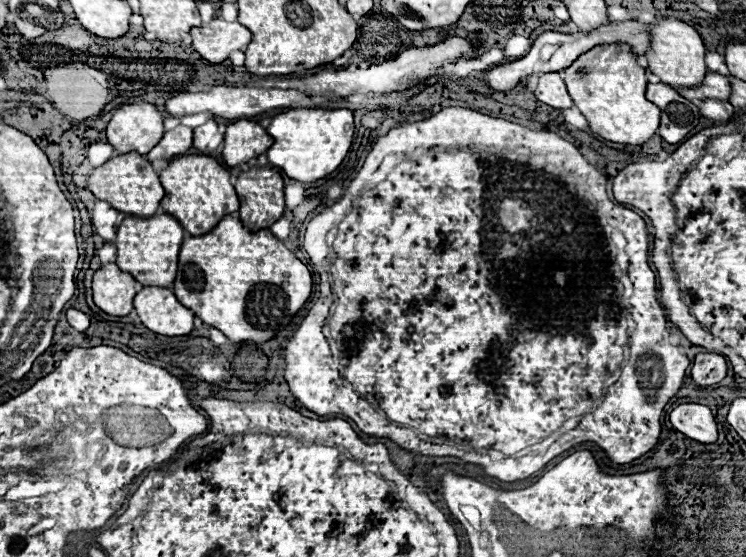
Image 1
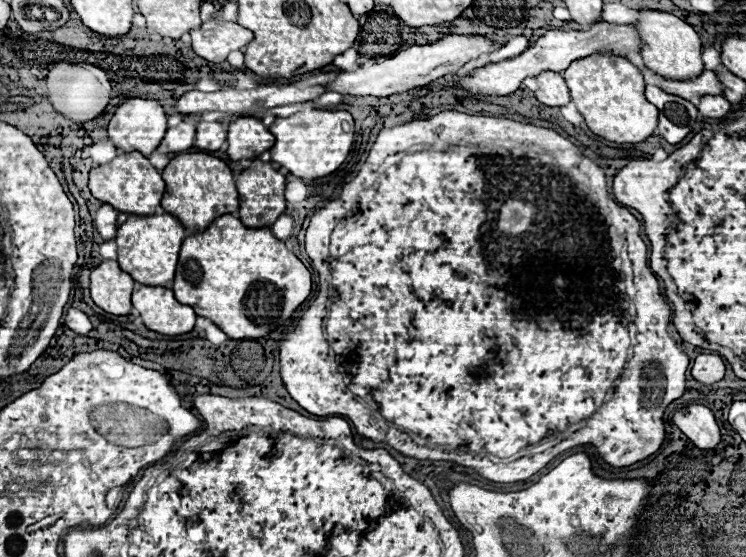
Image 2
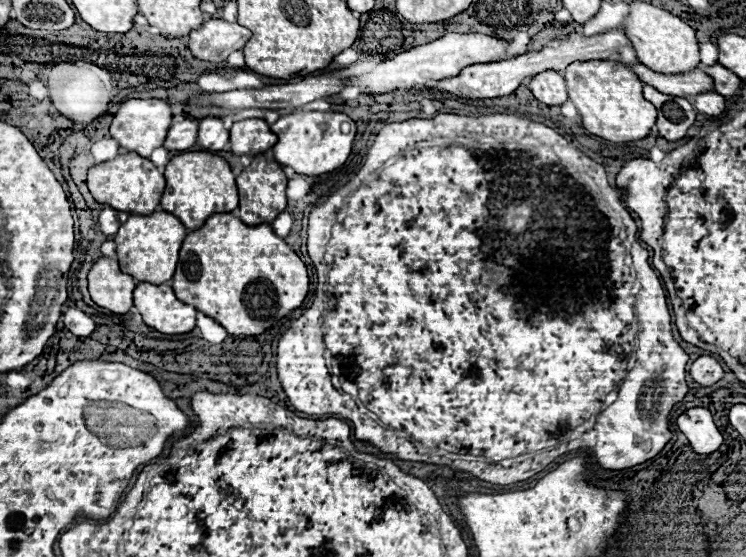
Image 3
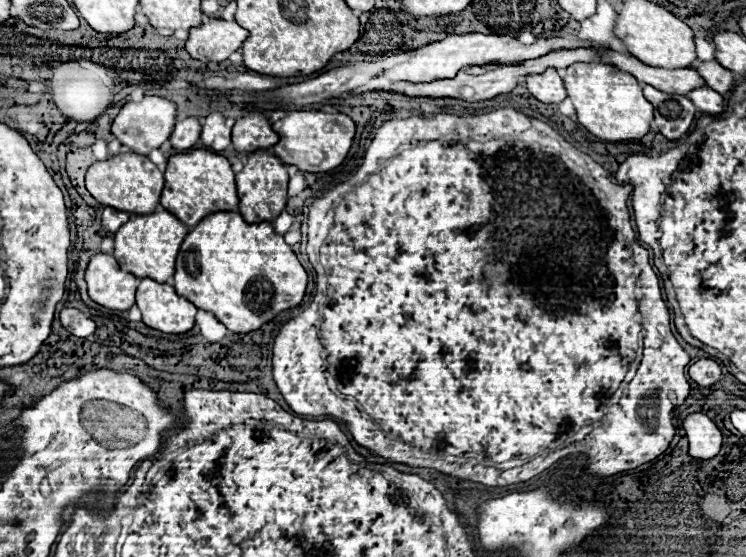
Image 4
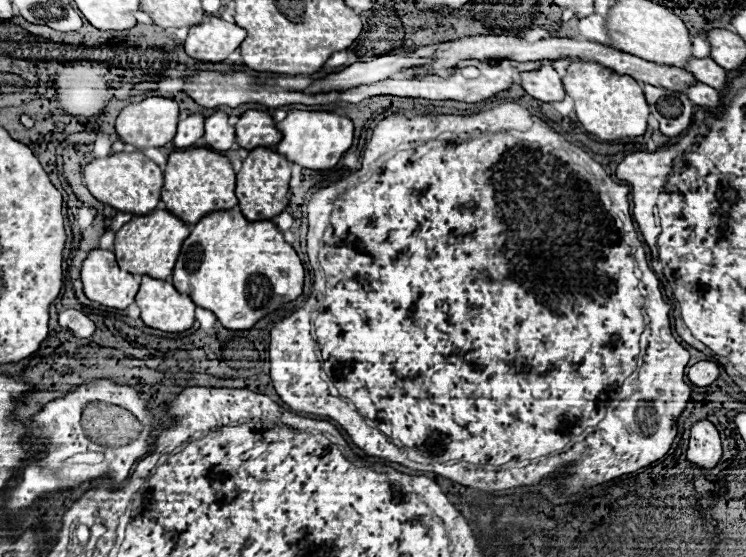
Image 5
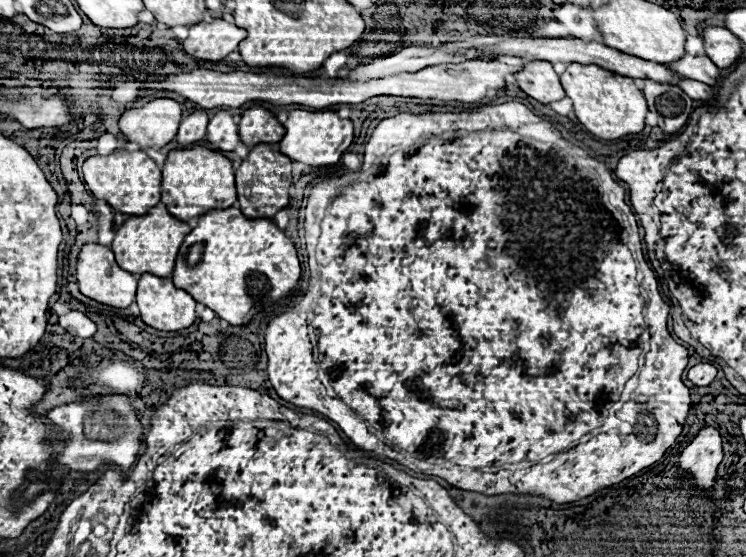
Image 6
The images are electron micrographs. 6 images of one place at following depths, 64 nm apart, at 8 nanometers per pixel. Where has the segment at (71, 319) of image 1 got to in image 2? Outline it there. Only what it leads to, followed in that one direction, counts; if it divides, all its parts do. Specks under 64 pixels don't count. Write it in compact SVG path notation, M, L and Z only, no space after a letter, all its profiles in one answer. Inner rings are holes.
M70 308L70 310L66 312L66 326L68 326L70 330L74 330L76 334L82 334L82 336L86 336L86 334L92 330L90 318L88 318L84 312L76 310L76 308Z

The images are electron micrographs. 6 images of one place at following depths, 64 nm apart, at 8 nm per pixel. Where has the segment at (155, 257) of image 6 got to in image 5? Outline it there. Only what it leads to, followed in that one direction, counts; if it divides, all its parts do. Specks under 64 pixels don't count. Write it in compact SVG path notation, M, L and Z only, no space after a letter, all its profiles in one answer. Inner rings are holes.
M152 210L144 216L132 216L130 222L126 222L118 232L114 240L114 254L118 260L118 266L130 274L140 276L152 276L156 280L168 280L174 268L174 262L178 258L182 242L188 238L190 226L178 220L168 210Z

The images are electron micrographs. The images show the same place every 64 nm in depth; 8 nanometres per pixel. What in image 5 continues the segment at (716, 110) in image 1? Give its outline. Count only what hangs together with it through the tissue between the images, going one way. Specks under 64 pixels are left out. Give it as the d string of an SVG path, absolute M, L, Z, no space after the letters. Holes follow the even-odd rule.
M696 82L694 86L690 86L686 90L686 94L694 104L698 104L702 108L708 108L708 110L716 110L718 104L720 104L720 92L702 84L702 82Z

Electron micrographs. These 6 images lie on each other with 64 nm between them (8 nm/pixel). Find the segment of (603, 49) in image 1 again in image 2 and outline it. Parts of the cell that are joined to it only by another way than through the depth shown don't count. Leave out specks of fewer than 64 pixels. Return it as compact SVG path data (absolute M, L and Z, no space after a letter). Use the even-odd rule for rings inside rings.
M592 54L574 60L562 72L572 102L584 116L588 128L618 144L638 144L650 138L658 126L658 108L644 98L644 76L642 72L624 56L616 54Z

